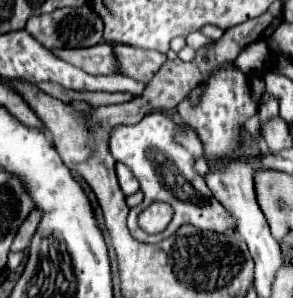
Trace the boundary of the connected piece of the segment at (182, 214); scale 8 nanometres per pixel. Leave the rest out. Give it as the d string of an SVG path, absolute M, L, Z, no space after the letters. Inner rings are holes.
M148 113L136 125L120 125L112 131L110 137L110 151L116 161L122 161L140 181L140 191L144 193L144 201L130 209L128 213L128 229L134 239L140 243L160 243L162 239L170 237L178 227L190 221L190 225L198 229L210 229L216 233L234 233L234 217L228 215L226 207L218 203L204 183L204 179L194 171L194 155L180 145L174 137L180 133L180 125L174 121L172 115L164 113ZM154 201L170 203L174 209L174 217L170 225L160 235L149 235L138 226L138 213L144 211Z

